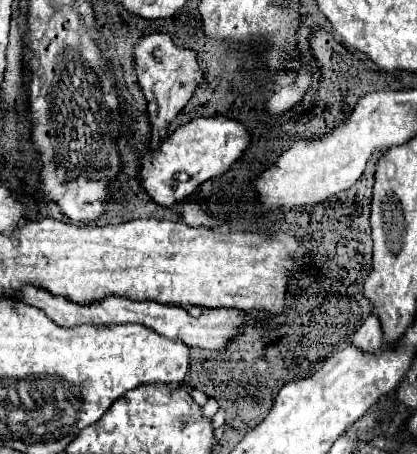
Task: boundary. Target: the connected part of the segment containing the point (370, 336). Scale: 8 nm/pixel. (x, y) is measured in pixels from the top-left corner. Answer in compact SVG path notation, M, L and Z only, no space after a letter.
M370 314L366 318L366 322L360 326L352 342L358 350L368 354L376 354L382 348L382 330L380 330L380 322L376 314Z

